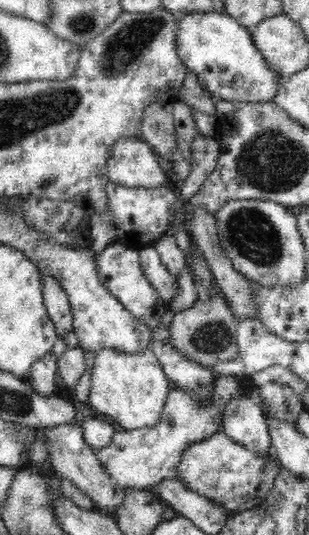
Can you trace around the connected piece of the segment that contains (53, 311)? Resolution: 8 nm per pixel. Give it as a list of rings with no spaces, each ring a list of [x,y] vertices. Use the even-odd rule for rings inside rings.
[[[45,278],[46,288],[44,288],[44,302],[48,309],[48,314],[58,327],[58,334],[64,335],[72,328],[72,309],[64,290],[51,278]]]

